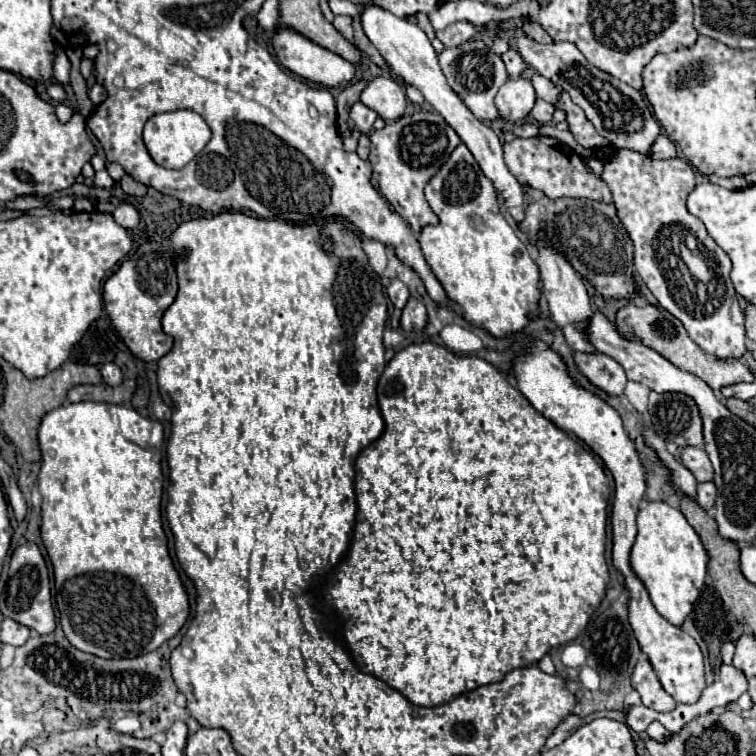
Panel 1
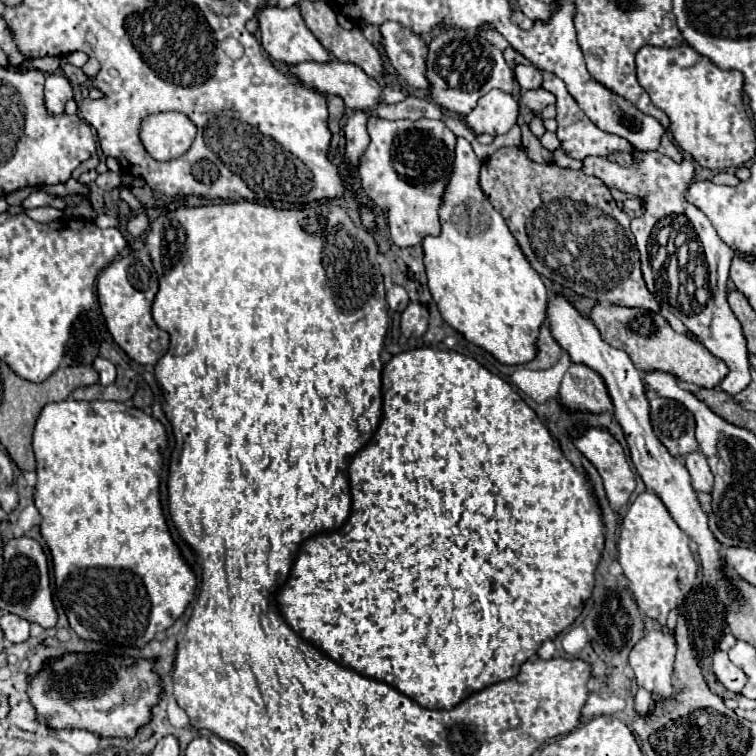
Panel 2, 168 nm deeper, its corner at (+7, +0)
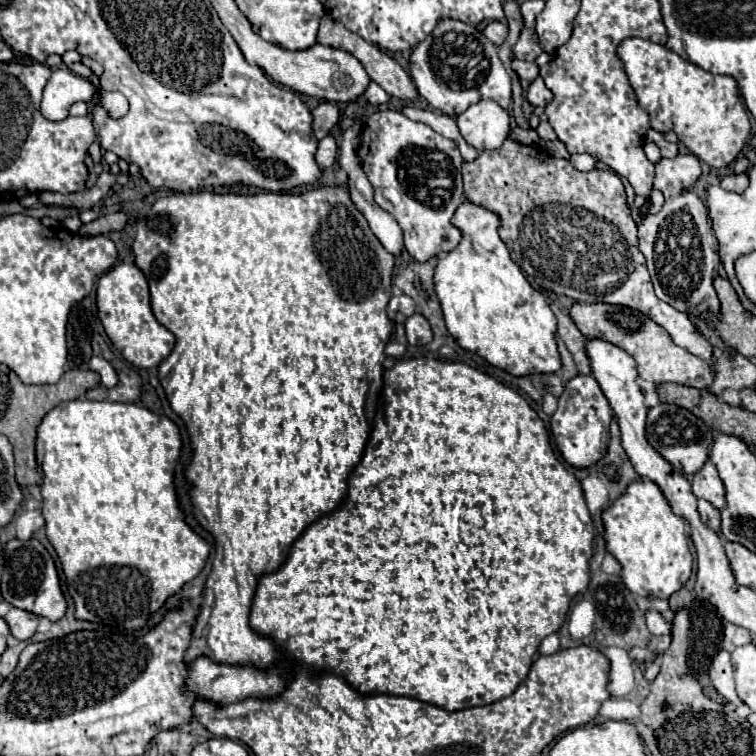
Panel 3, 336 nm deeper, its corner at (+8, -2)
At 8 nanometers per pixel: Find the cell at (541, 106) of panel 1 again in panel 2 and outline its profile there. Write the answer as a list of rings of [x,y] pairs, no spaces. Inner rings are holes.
[[[537,88],[537,90],[527,90],[521,94],[521,102],[531,108],[537,116],[541,116],[541,110],[547,108],[549,104],[555,104],[555,96],[543,88]]]

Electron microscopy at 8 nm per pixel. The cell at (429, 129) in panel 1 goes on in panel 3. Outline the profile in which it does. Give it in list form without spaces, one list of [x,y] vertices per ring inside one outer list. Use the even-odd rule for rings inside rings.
[[[378,110],[362,126],[362,142],[358,146],[358,156],[362,162],[362,170],[368,176],[372,188],[374,188],[374,200],[380,208],[390,212],[402,232],[404,232],[404,246],[410,252],[410,256],[418,262],[426,262],[432,256],[446,254],[458,246],[462,232],[452,224],[454,210],[464,202],[462,192],[462,156],[456,146],[456,142],[450,142],[442,134],[434,132],[430,126],[422,122],[414,122],[400,114],[398,110]]]

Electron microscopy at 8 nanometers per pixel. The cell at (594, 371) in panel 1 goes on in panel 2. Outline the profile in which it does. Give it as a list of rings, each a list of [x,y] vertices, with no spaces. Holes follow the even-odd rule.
[[[571,364],[559,388],[559,400],[571,410],[605,412],[611,410],[611,398],[603,388],[603,378],[585,364]]]

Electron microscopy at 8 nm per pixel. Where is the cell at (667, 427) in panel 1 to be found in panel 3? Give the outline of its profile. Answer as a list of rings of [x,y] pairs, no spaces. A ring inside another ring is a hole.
[[[658,404],[658,406],[648,410],[646,440],[666,462],[672,464],[674,470],[682,472],[684,476],[692,476],[708,460],[710,444],[714,440],[714,430],[710,430],[700,418],[696,418],[692,412],[688,412],[680,406]]]

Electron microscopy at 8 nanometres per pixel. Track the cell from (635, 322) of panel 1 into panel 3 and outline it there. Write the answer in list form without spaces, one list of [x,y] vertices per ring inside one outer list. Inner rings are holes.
[[[576,302],[570,308],[570,318],[574,320],[578,330],[586,338],[606,340],[606,342],[622,348],[626,354],[630,354],[636,362],[636,370],[638,370],[640,378],[644,378],[648,382],[654,382],[654,384],[674,382],[674,384],[684,384],[684,386],[692,386],[692,388],[700,390],[700,388],[708,388],[714,380],[712,366],[706,360],[690,354],[682,346],[676,346],[672,342],[670,334],[666,334],[666,330],[662,330],[662,326],[658,326],[656,322],[652,322],[638,310],[630,310],[624,306],[612,306],[612,304],[600,304],[600,302],[596,302],[596,304]]]

